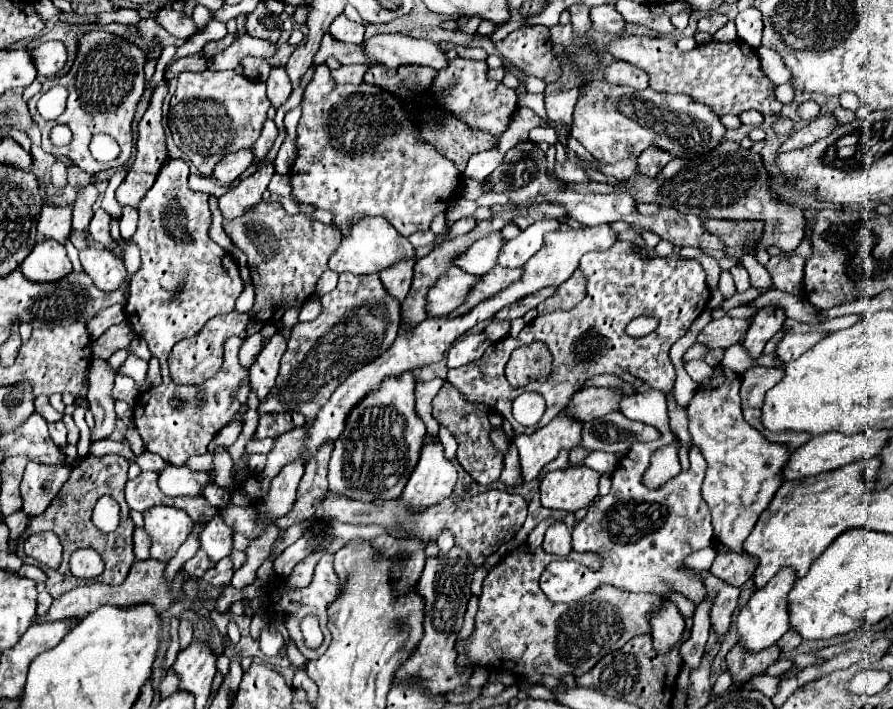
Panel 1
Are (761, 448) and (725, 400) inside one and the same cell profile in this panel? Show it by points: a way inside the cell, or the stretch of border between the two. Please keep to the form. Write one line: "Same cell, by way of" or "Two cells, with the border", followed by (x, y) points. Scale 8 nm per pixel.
Same cell, by way of (741, 426)

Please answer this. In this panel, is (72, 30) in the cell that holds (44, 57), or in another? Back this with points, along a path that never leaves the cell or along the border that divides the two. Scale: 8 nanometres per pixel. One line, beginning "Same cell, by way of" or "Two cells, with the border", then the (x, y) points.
Two cells, with the border (33, 49), (37, 48), (39, 45), (41, 45), (41, 43), (47, 41), (61, 40), (68, 47), (69, 57)

